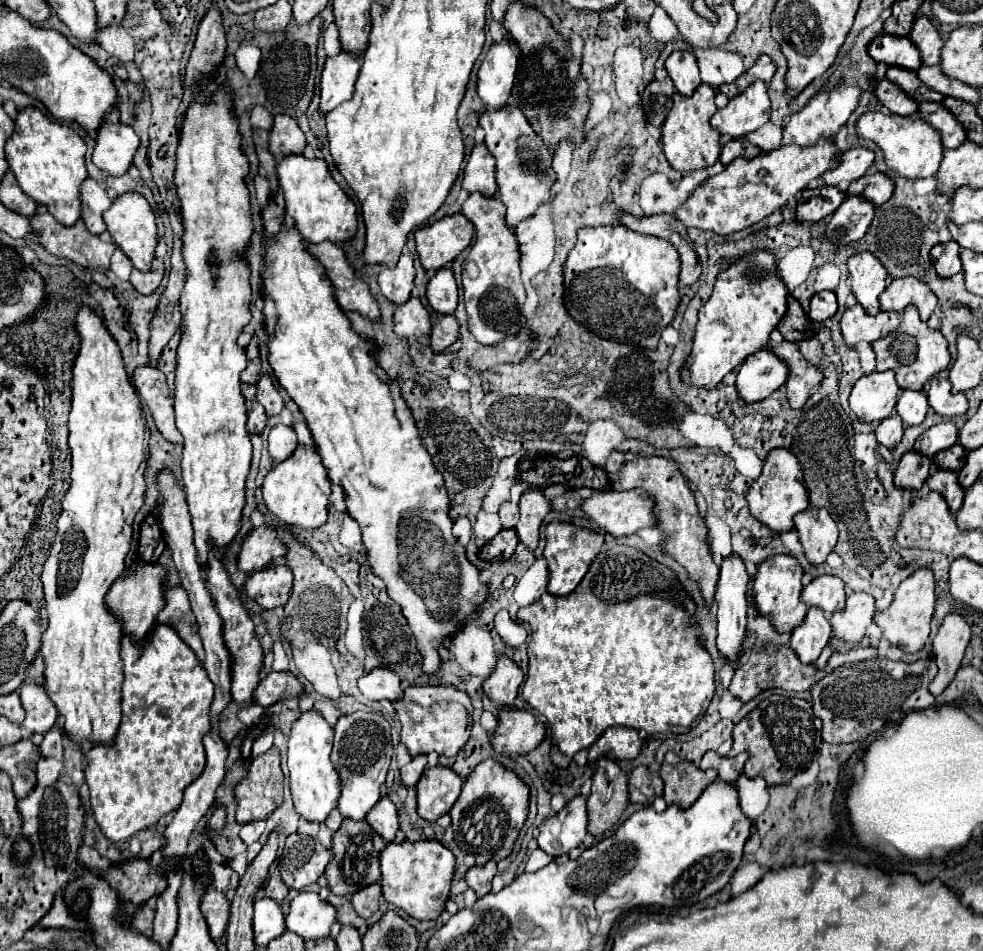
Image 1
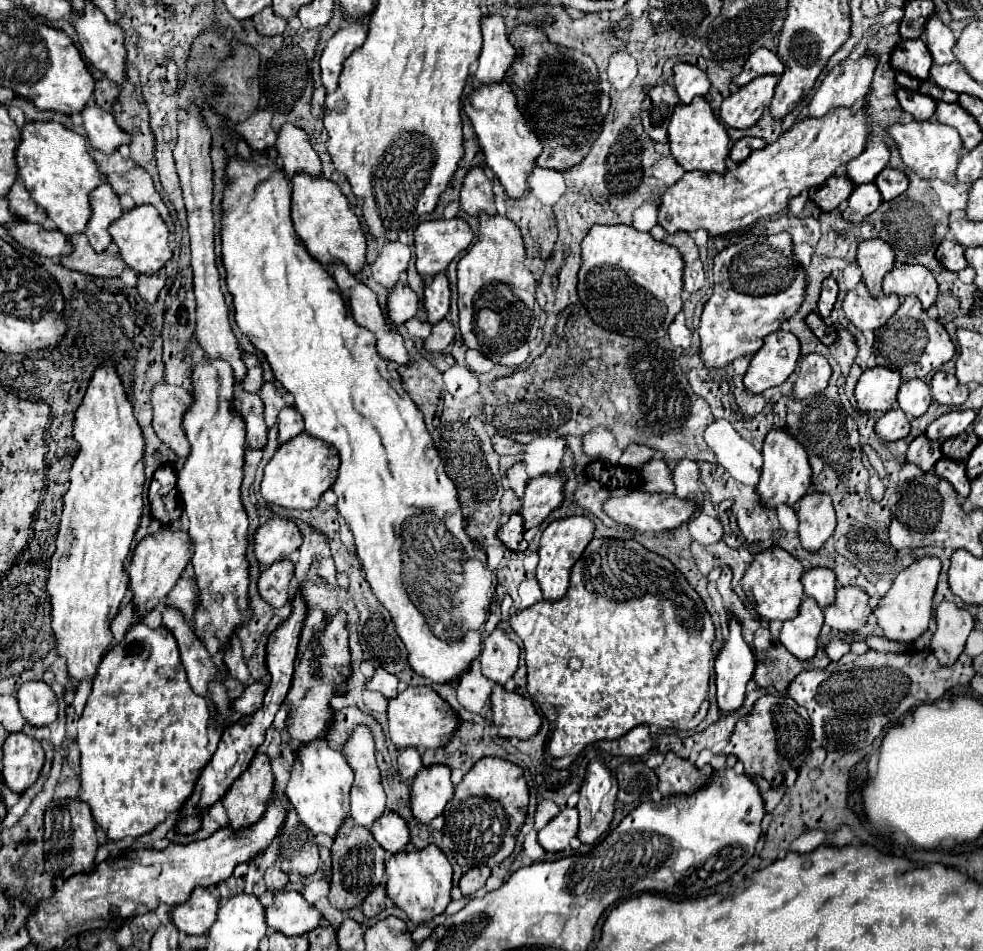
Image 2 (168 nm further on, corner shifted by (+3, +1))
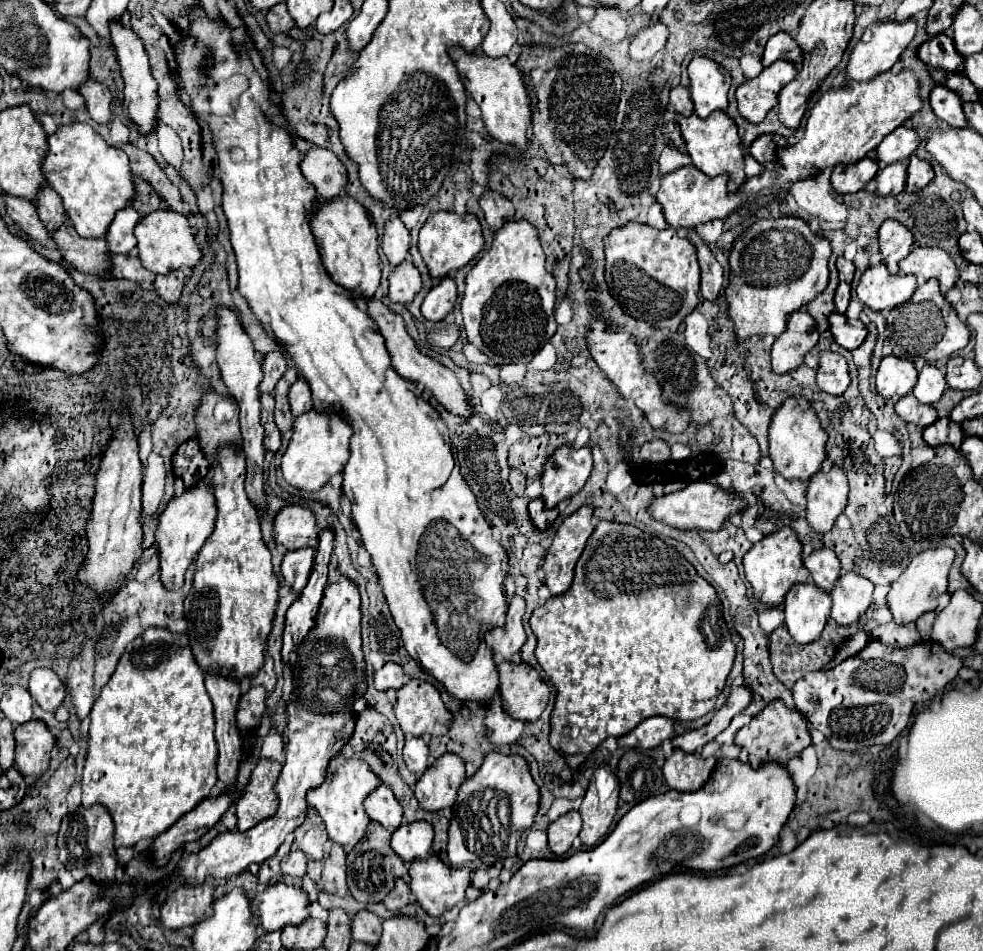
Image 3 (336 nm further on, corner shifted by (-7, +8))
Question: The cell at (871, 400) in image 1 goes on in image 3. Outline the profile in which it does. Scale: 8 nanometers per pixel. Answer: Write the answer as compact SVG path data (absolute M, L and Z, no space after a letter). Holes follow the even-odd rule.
M889 355L881 361L877 371L877 393L889 399L899 399L917 385L917 369L913 361Z

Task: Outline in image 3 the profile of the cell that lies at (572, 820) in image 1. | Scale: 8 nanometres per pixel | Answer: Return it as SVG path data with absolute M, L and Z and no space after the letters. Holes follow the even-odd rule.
M569 811L567 815L559 817L557 821L553 821L547 829L547 835L549 835L549 849L555 853L555 855L563 855L573 839L579 835L581 831L581 815L579 811Z

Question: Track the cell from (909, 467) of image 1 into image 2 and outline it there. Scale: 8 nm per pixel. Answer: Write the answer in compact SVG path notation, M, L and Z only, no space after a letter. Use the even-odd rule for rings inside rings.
M923 434L917 436L907 450L907 462L919 466L923 472L931 470L933 464L941 458L941 444L939 442L929 442Z

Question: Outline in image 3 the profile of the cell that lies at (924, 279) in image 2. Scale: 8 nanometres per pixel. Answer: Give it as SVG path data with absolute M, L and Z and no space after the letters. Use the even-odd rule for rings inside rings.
M915 247L901 263L901 273L917 275L919 283L935 277L941 283L941 291L947 293L959 279L959 271L951 259L951 255L943 249L935 247Z

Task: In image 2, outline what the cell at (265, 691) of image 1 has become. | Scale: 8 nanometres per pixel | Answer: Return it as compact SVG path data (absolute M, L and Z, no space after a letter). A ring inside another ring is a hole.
M253 682L245 688L245 692L231 704L235 710L241 710L241 714L253 714L255 710L261 708L263 698L267 692L267 684L265 682Z

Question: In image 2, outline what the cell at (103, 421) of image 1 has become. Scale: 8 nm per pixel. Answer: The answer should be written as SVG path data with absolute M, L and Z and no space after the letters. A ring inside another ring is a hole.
M103 360L93 378L89 380L85 398L75 412L73 422L73 438L79 444L79 454L69 472L69 490L63 498L63 514L61 526L57 534L57 548L51 556L49 578L47 578L47 594L51 598L51 630L55 636L55 650L59 658L67 662L67 674L77 684L83 680L95 678L97 666L113 642L111 620L115 618L119 604L127 592L127 574L123 572L123 562L129 554L131 540L139 528L141 508L143 508L143 484L145 484L145 438L141 426L137 422L133 404L129 394L115 370L111 360Z

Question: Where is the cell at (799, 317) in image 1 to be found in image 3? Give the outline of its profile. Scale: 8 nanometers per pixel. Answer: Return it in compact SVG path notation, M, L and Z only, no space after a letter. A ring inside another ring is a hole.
M833 313L831 315L831 333L835 335L835 341L841 347L853 351L863 343L863 339L867 335L867 327L859 319L855 321L855 319L847 319L845 315Z

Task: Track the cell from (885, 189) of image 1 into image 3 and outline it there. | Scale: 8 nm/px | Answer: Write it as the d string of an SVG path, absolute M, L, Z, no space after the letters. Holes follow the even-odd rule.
M911 155L909 159L909 169L907 169L907 193L919 191L921 187L925 187L931 179L935 177L933 167L929 161L919 159L917 155Z

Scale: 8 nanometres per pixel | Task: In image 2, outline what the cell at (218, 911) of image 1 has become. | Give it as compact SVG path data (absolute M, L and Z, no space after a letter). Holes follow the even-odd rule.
M197 888L193 890L191 898L171 910L171 918L175 926L179 926L185 934L207 934L207 930L217 920L219 900L211 888Z

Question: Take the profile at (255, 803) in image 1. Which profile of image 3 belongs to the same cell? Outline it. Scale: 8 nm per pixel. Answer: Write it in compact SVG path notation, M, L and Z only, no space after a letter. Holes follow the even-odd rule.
M259 759L257 767L251 773L249 785L245 787L243 797L237 801L237 829L247 831L275 815L279 807L279 797L275 793L275 783L279 779L281 765L271 759Z

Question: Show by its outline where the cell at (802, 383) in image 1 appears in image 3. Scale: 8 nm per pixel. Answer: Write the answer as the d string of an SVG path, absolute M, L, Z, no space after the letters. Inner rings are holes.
M833 351L821 353L817 385L821 391L835 395L835 397L839 397L847 391L847 387L851 385L851 377L849 377L849 367L847 367L847 361L843 355L833 353Z

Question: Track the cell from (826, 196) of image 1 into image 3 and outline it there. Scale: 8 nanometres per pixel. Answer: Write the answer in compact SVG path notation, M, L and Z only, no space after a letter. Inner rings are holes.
M861 159L853 165L839 165L833 169L831 185L837 193L857 193L863 189L879 171L879 163L875 159Z

